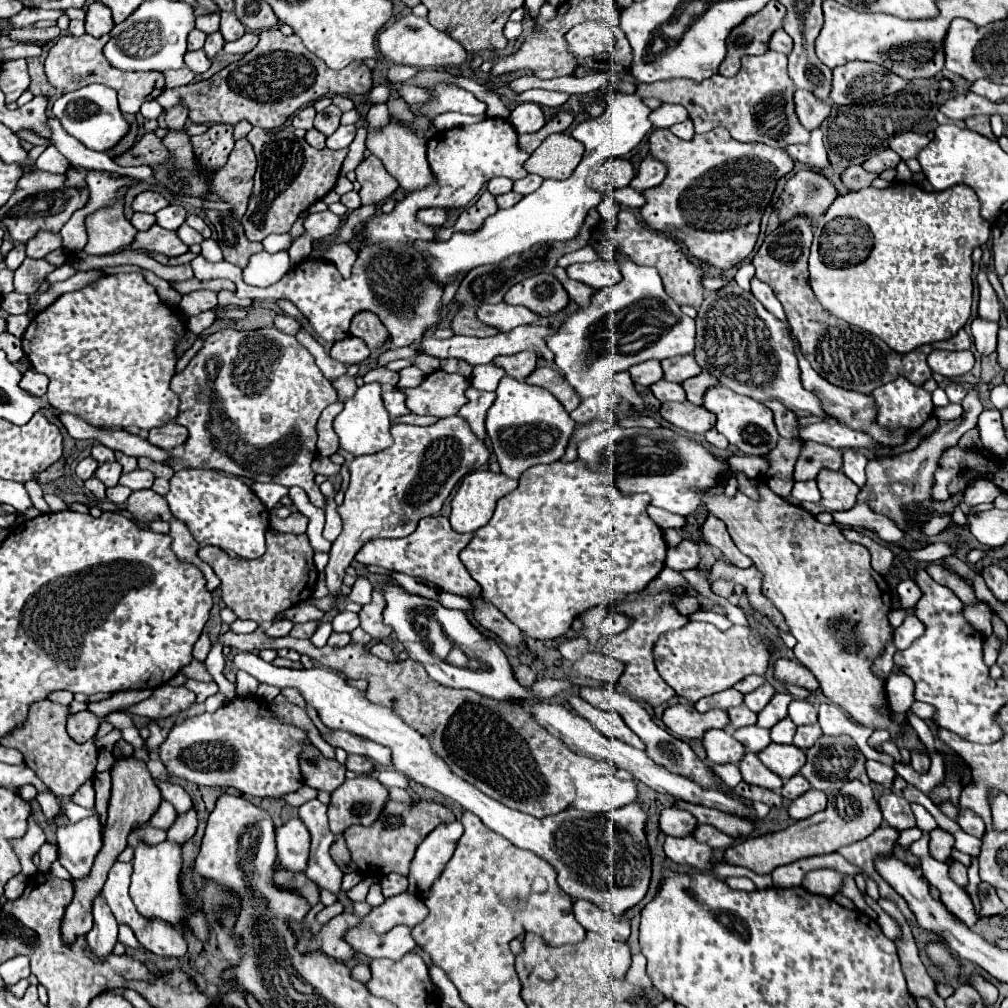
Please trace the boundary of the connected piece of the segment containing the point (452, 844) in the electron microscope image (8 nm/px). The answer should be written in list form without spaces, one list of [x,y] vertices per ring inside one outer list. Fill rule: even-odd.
[[[454,819],[452,823],[444,823],[436,827],[424,839],[424,843],[418,847],[410,865],[410,875],[408,875],[410,893],[416,895],[418,891],[428,889],[438,879],[444,865],[452,857],[460,835],[462,835],[462,823]]]

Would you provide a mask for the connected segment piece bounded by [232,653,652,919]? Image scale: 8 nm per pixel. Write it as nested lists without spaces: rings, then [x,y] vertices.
[[[238,653],[234,657],[234,669],[242,669],[256,677],[260,683],[268,683],[274,687],[296,687],[306,703],[314,705],[318,717],[326,727],[352,731],[360,737],[376,741],[392,751],[392,767],[404,773],[408,779],[430,787],[456,803],[460,803],[466,811],[472,811],[488,825],[492,831],[500,833],[508,841],[512,841],[520,849],[528,849],[548,861],[558,873],[558,885],[572,899],[588,899],[602,911],[608,911],[616,919],[622,917],[624,911],[640,903],[648,891],[652,877],[652,853],[646,841],[646,821],[648,815],[642,809],[640,799],[632,801],[630,807],[620,807],[616,811],[608,811],[608,815],[592,815],[588,811],[578,811],[574,807],[564,809],[556,815],[548,815],[544,819],[536,819],[532,815],[520,813],[516,809],[506,807],[504,803],[484,795],[480,789],[472,787],[458,775],[450,771],[450,767],[432,751],[428,739],[420,735],[414,727],[408,727],[396,711],[376,705],[366,699],[366,693],[348,685],[346,679],[326,667],[316,669],[282,669],[266,663],[256,653]]]

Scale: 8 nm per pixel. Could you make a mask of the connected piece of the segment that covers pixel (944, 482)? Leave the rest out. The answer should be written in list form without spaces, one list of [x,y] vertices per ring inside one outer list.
[[[959,446],[949,448],[944,451],[939,461],[939,467],[935,472],[932,498],[938,501],[947,500],[950,497],[947,486],[965,468],[994,471],[994,469],[998,469],[998,465],[990,459],[984,459],[979,452],[967,453],[961,450]]]

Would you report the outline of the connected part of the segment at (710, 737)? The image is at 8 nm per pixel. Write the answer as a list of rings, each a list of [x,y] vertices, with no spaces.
[[[710,729],[704,733],[702,743],[712,763],[740,763],[746,753],[746,749],[732,735],[720,729]]]

